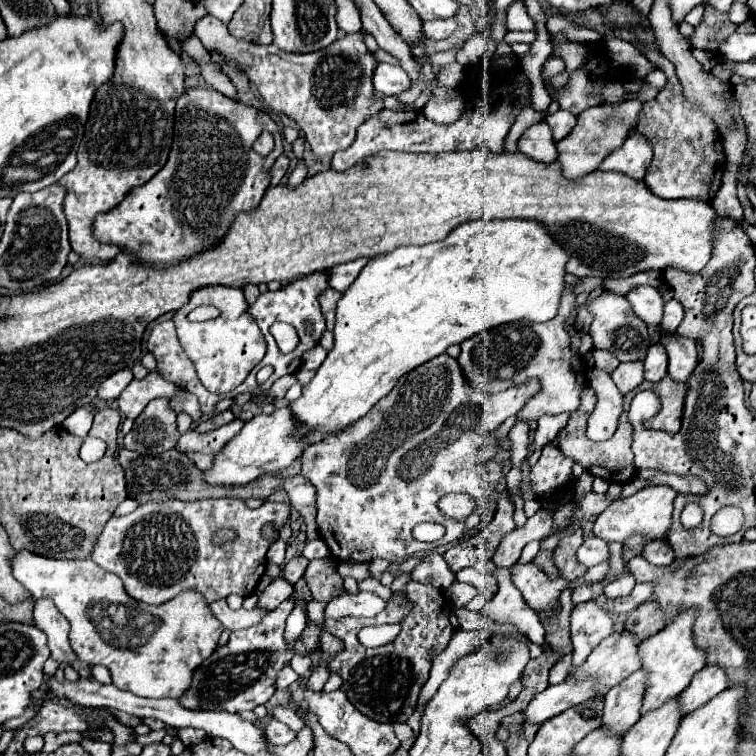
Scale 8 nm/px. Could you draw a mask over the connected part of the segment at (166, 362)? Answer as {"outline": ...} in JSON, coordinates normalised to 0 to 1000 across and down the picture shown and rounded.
{"outline":[[[217,423],[217,426],[212,426],[212,429],[204,431],[201,444],[196,447],[196,466],[204,468],[204,474],[206,474],[206,492],[209,492],[217,503],[230,505],[230,508],[241,508],[246,516],[251,516],[251,519],[257,519],[257,521],[262,524],[262,529],[265,529],[265,542],[267,542],[270,553],[278,553],[278,550],[283,548],[283,537],[286,537],[291,529],[307,526],[315,521],[323,521],[323,519],[333,519],[339,511],[344,511],[344,508],[339,505],[339,492],[341,492],[347,484],[339,484],[339,487],[333,489],[333,495],[325,500],[325,505],[317,508],[312,516],[307,516],[307,519],[299,521],[280,521],[280,519],[275,519],[275,516],[267,511],[267,505],[262,503],[259,489],[257,489],[257,481],[254,481],[251,474],[243,468],[241,458],[238,452],[235,452],[235,447],[233,447],[233,434],[230,434],[230,426],[228,426],[228,423]]]}

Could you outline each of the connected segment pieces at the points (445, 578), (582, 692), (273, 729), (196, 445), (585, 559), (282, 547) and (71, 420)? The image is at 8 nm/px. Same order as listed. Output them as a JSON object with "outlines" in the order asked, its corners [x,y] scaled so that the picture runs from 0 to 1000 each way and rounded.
{"outlines":[[[[569,730],[569,733],[561,733],[558,741],[553,743],[553,749],[548,751],[545,767],[571,772],[574,778],[587,783],[587,780],[593,780],[598,775],[598,770],[603,765],[601,765],[598,754],[593,751],[587,735],[579,733],[579,730]]],[[[749,897],[746,902],[735,905],[735,907],[725,907],[720,915],[709,918],[701,931],[693,939],[693,950],[688,955],[688,960],[693,958],[720,958],[725,950],[743,944],[746,939],[770,931],[780,923],[788,923],[786,915],[786,902],[780,899],[757,899]]],[[[357,950],[352,958],[349,958],[349,968],[352,968],[352,976],[360,987],[373,987],[373,984],[381,984],[392,976],[392,968],[386,968],[378,958]]],[[[312,553],[304,561],[299,561],[294,566],[286,566],[280,571],[272,571],[272,574],[262,574],[262,571],[251,569],[251,571],[238,577],[233,593],[235,593],[235,598],[254,606],[254,611],[265,622],[272,622],[272,619],[280,616],[280,608],[283,608],[286,598],[291,598],[294,590],[299,590],[317,571],[320,563],[323,563],[323,558]]],[[[788,709],[775,712],[772,720],[765,725],[765,743],[778,751],[788,749],[804,738],[807,738],[807,728],[796,712],[788,712]]],[[[384,689],[378,690],[370,706],[368,716],[361,718],[353,729],[352,738],[356,745],[372,750],[377,743],[380,717],[386,706]]],[[[103,540],[95,550],[90,550],[85,556],[85,566],[98,577],[114,579],[122,566],[122,553],[124,553],[124,548],[116,540]]]]}

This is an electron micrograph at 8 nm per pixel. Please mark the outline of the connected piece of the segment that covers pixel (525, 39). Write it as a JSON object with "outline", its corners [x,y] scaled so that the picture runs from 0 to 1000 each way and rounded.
{"outline":[[[672,41],[667,49],[667,54],[677,60],[679,57],[704,57],[709,52],[706,41]]]}

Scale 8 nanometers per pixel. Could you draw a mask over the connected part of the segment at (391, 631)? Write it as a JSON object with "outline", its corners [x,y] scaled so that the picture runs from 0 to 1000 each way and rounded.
{"outline":[[[505,825],[505,828],[484,828],[474,837],[475,849],[480,854],[497,857],[519,849],[529,839],[529,825]]]}

